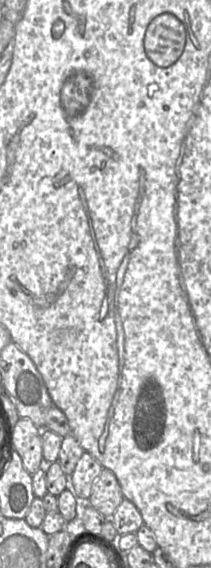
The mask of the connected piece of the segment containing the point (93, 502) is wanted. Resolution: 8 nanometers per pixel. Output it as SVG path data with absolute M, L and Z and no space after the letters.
M103 468L93 483L87 503L106 518L111 518L123 499L123 491L117 477L111 470Z

